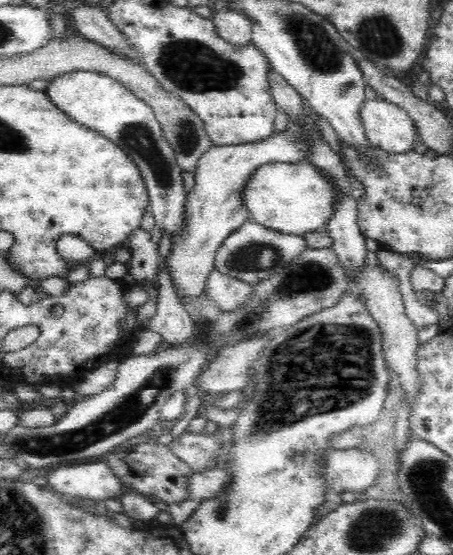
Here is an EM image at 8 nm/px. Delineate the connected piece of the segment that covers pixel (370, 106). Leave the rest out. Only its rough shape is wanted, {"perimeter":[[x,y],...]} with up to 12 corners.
{"perimeter":[[386,99],[359,113],[371,146],[398,154],[420,141],[410,115]]}

